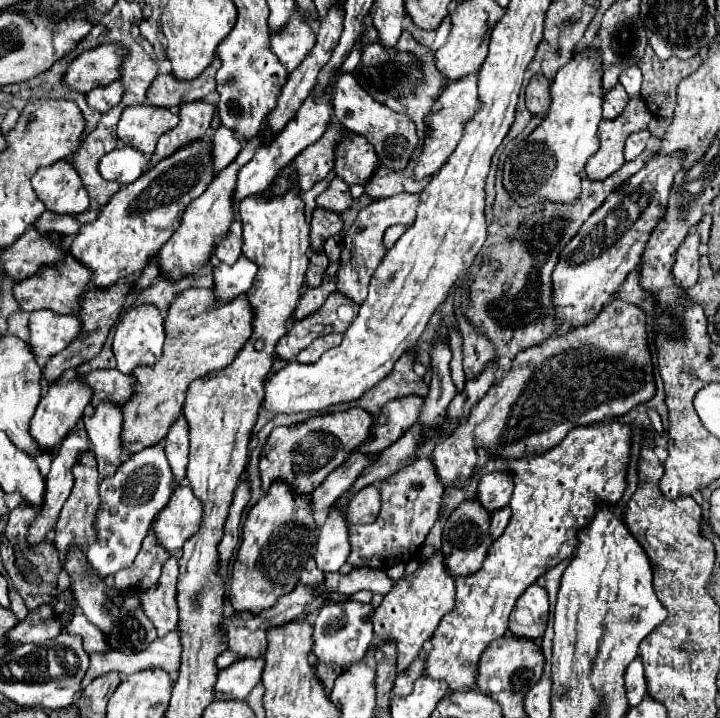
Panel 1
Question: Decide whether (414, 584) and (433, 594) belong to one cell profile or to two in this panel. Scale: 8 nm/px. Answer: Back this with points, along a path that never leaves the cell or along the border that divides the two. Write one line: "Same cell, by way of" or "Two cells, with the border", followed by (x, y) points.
Same cell, by way of (427, 586)

